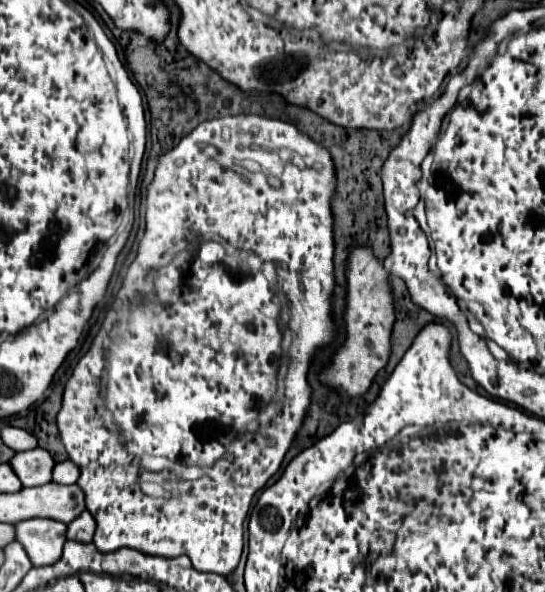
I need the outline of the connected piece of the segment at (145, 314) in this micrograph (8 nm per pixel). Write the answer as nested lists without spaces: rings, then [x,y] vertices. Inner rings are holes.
[[[242,114],[204,122],[174,150],[160,158],[156,176],[148,188],[146,232],[137,256],[127,270],[122,287],[94,343],[67,381],[56,418],[68,456],[78,462],[82,470],[78,486],[84,490],[86,508],[98,524],[94,544],[100,552],[112,552],[128,546],[144,554],[166,558],[186,554],[196,570],[222,576],[228,576],[238,566],[244,548],[244,520],[250,502],[254,494],[266,486],[268,478],[278,472],[282,458],[308,412],[310,386],[306,374],[310,358],[320,346],[334,338],[334,324],[330,316],[330,300],[334,290],[334,234],[330,200],[334,186],[334,164],[326,148],[310,140],[292,124],[262,116]],[[224,138],[234,146],[256,146],[268,152],[290,150],[296,160],[274,172],[260,172],[261,165],[253,160],[241,163],[248,172],[240,172],[240,168],[226,170],[214,156],[214,152],[224,150]],[[268,174],[280,180],[280,188],[268,184]],[[220,240],[246,252],[254,252],[262,262],[276,264],[278,278],[282,278],[276,280],[276,286],[288,300],[292,344],[288,348],[289,362],[282,382],[284,392],[279,397],[281,412],[277,416],[274,416],[274,410],[260,410],[258,413],[258,402],[272,402],[276,394],[278,364],[274,360],[280,358],[282,340],[278,330],[280,306],[276,302],[274,288],[262,272],[250,270],[238,256],[230,256]],[[191,245],[192,258],[196,256],[194,262],[200,262],[200,268],[196,264],[198,274],[192,276],[190,286],[180,286],[180,280],[188,272],[188,264],[182,262],[186,256],[176,262],[178,268],[172,266],[168,272],[162,268],[164,264],[160,264],[160,258],[162,254],[171,252],[171,247],[188,249]],[[224,456],[233,457],[233,462],[229,481],[222,484],[216,484],[208,476],[194,481],[183,480],[183,469],[176,472],[155,464],[155,458],[162,457],[174,462],[177,469],[180,466],[178,462],[181,462],[181,467],[192,462],[212,466]],[[144,457],[148,457],[148,468],[141,466]],[[145,480],[160,484],[168,492],[178,490],[180,494],[176,498],[150,498],[140,490],[139,485]]]

